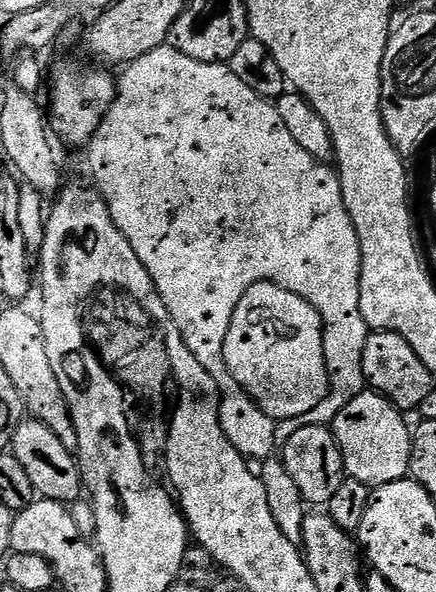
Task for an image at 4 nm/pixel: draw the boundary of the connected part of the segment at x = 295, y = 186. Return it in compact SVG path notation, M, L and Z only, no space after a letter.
M163 44L157 46L152 52L148 52L144 56L140 56L135 62L129 63L125 67L126 70L117 79L116 85L118 87L118 95L114 97L114 104L110 111L106 114L106 119L102 121L97 133L94 134L92 141L88 143L88 151L90 150L90 170L94 173L93 185L96 187L99 194L101 194L108 212L112 216L112 220L116 224L116 228L120 228L120 232L124 232L124 240L128 240L128 244L132 244L132 252L136 252L136 256L140 256L140 264L144 264L144 268L148 268L148 276L152 276L152 280L156 284L156 288L160 292L160 300L164 300L164 308L168 308L168 312L172 316L172 320L176 320L176 328L180 328L180 336L184 336L184 344L188 344L188 352L192 352L192 356L196 356L196 360L200 360L200 364L206 371L208 371L214 378L214 382L218 386L220 395L220 405L218 408L218 415L220 416L220 425L227 440L230 441L242 453L245 459L258 457L267 459L275 453L276 442L274 446L274 426L276 426L275 419L269 418L261 408L254 403L254 399L242 389L241 384L232 376L232 372L228 372L228 364L224 360L224 340L228 336L228 328L232 324L232 316L236 312L236 304L240 304L240 300L244 296L244 292L248 292L248 288L252 288L261 282L271 282L280 288L284 288L288 292L296 292L296 296L300 296L304 300L308 300L308 304L312 304L316 308L316 312L322 317L322 335L324 336L324 352L326 353L326 367L330 369L330 393L328 395L329 413L336 415L343 410L343 408L351 402L357 394L363 393L367 389L368 379L364 376L364 344L368 340L368 336L372 333L369 326L366 325L364 316L360 312L360 264L362 257L360 256L360 240L356 236L356 228L352 224L352 220L348 216L348 208L344 204L344 196L342 195L342 185L338 179L337 173L327 163L317 162L312 156L308 156L308 152L304 152L304 148L300 148L300 144L296 144L296 139L293 138L292 132L288 132L288 128L284 125L284 120L280 117L277 105L271 99L262 98L256 92L252 92L252 88L248 88L248 84L244 84L244 80L240 80L240 76L236 76L236 72L230 70L229 65L217 62L216 64L208 64L200 60L192 60L192 56L184 56L184 52L180 52L174 46Z

